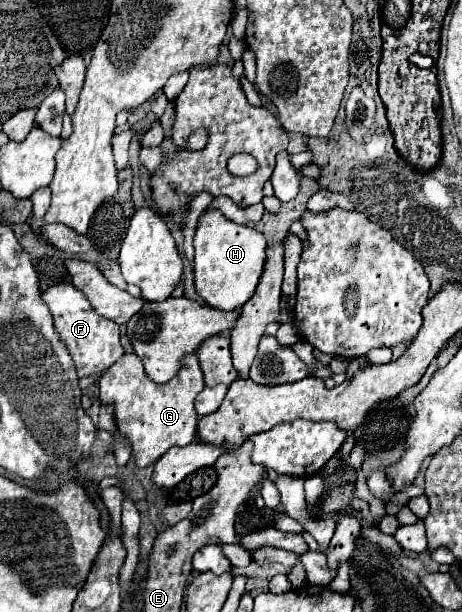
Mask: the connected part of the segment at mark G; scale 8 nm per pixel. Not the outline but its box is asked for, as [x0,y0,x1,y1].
[100,354,204,468]

